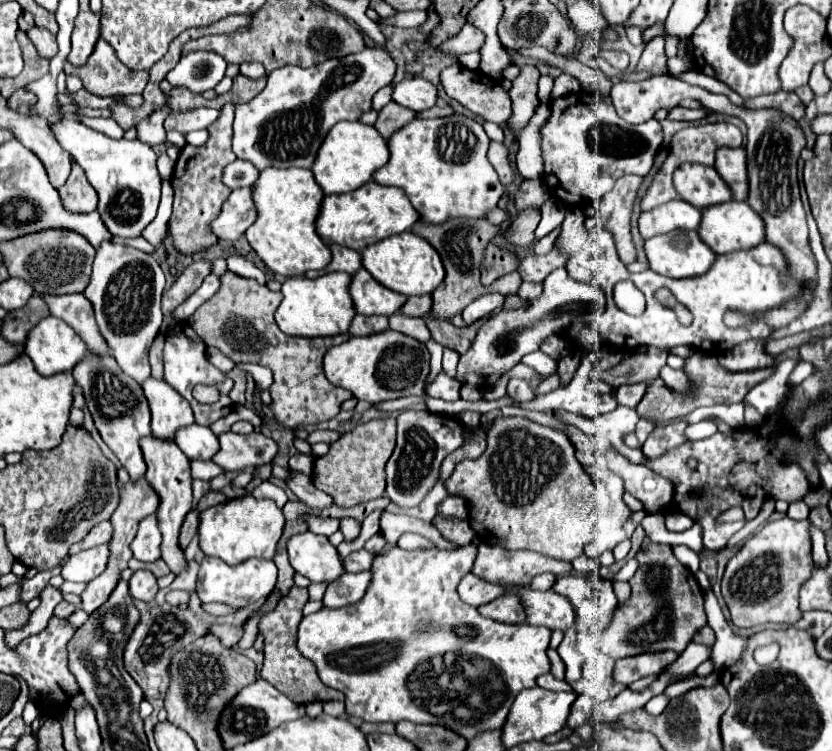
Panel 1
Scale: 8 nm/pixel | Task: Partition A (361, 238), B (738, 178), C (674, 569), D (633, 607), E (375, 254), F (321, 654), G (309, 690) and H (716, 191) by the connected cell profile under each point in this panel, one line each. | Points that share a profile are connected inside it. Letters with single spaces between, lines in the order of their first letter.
A
B
C D
E
F
G
H

